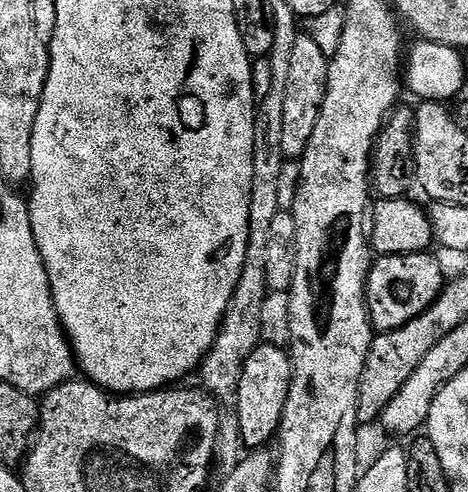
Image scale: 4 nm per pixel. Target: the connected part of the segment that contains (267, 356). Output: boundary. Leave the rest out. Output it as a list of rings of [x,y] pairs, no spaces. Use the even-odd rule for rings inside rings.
[[[257,346],[246,360],[234,399],[236,410],[240,413],[240,438],[248,448],[265,447],[270,438],[277,437],[291,383],[292,359],[289,351],[280,346]]]

